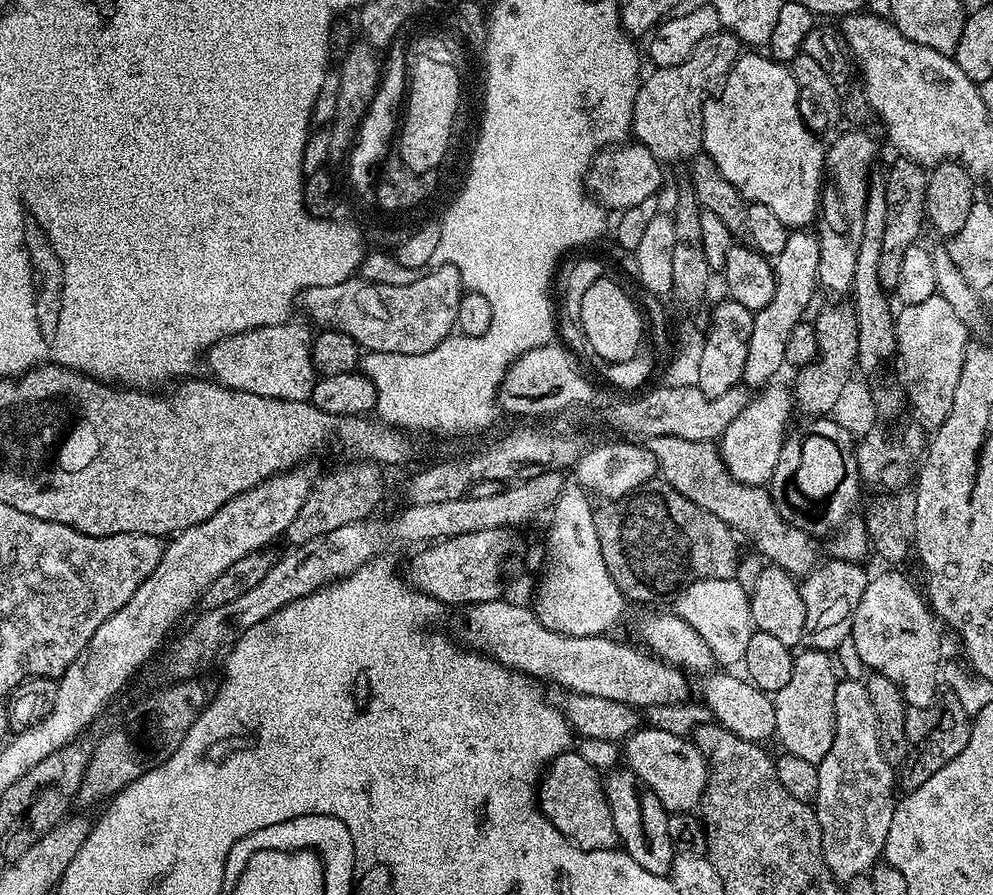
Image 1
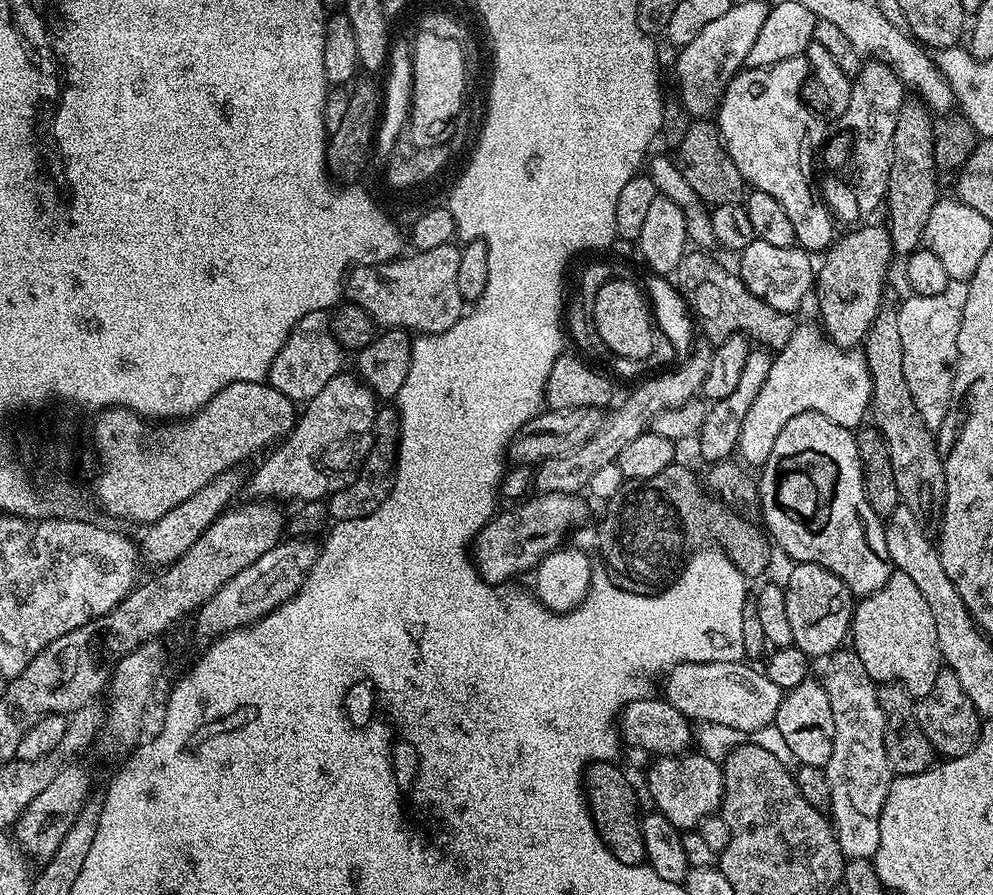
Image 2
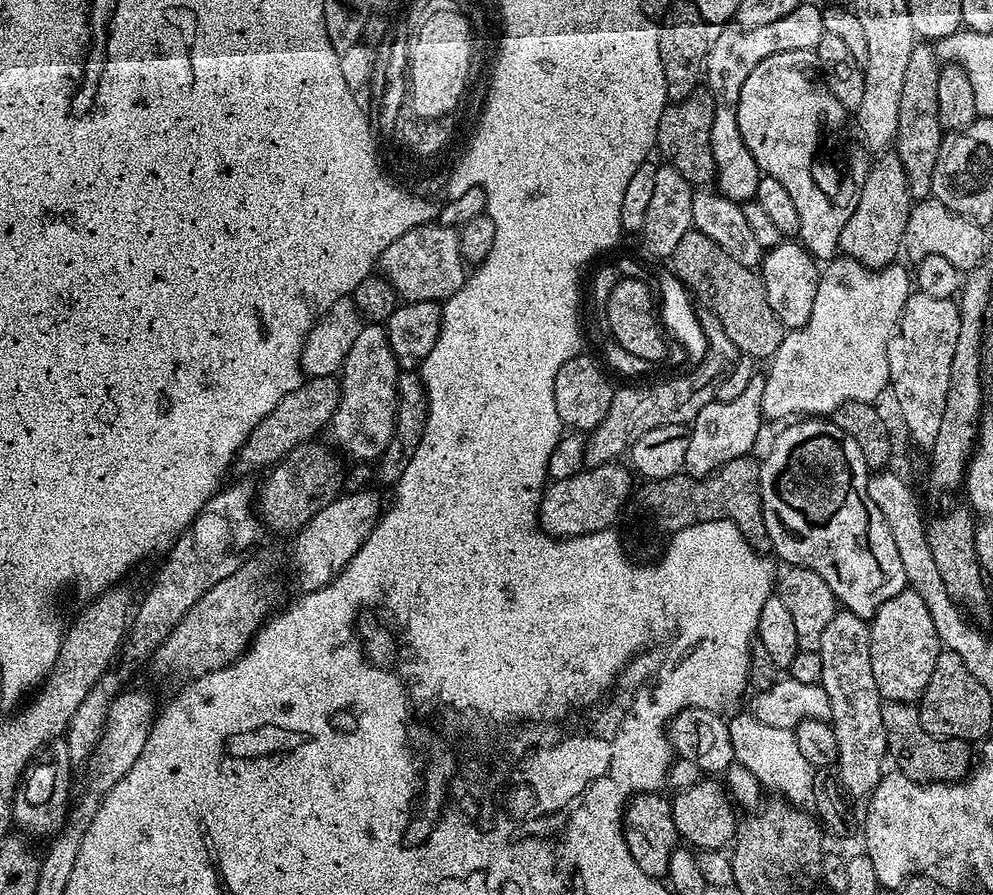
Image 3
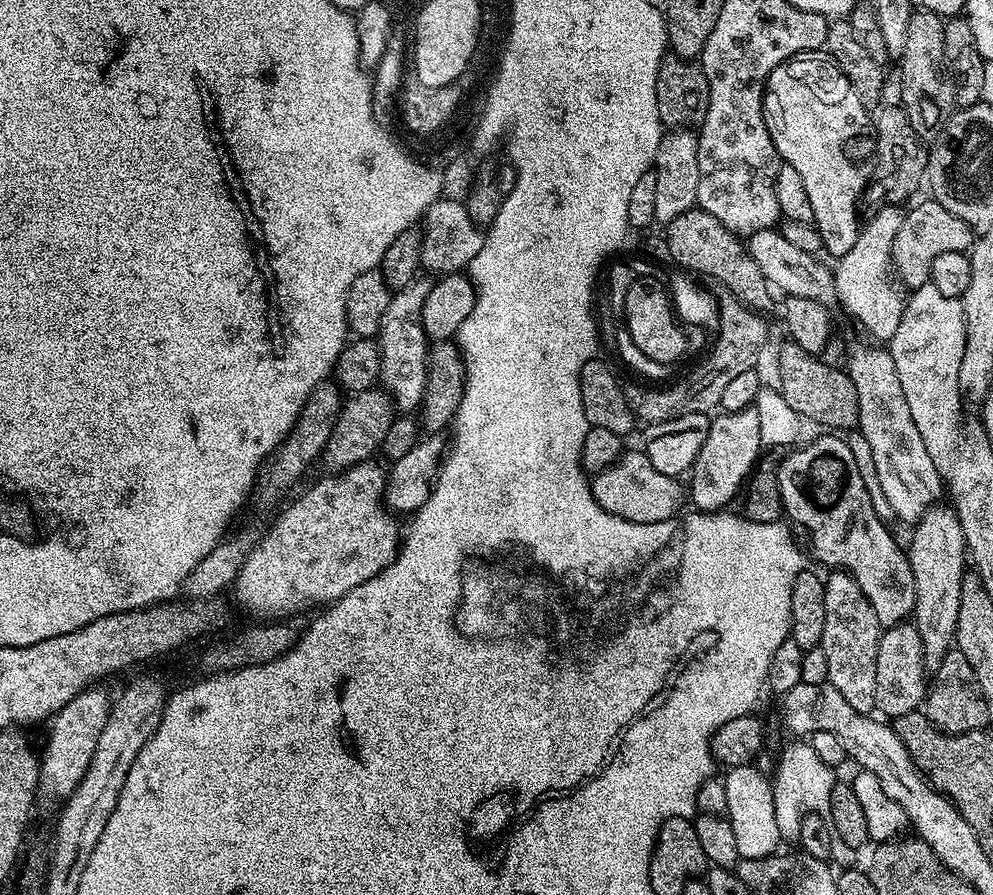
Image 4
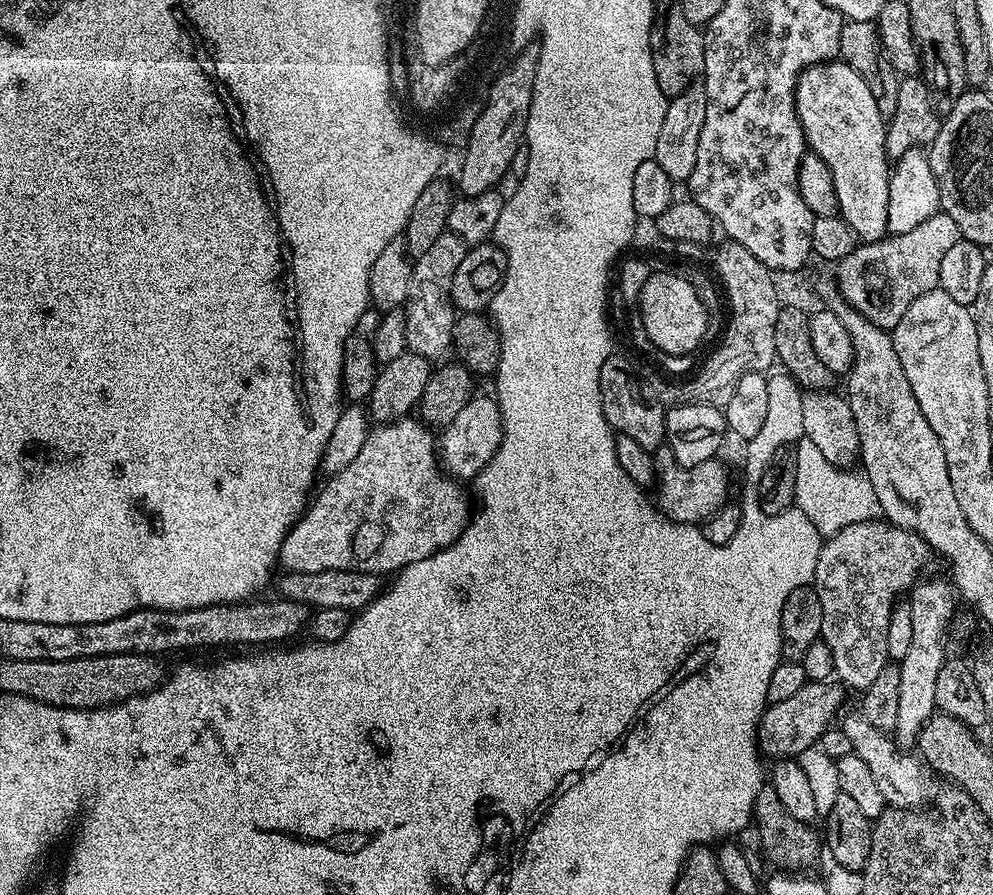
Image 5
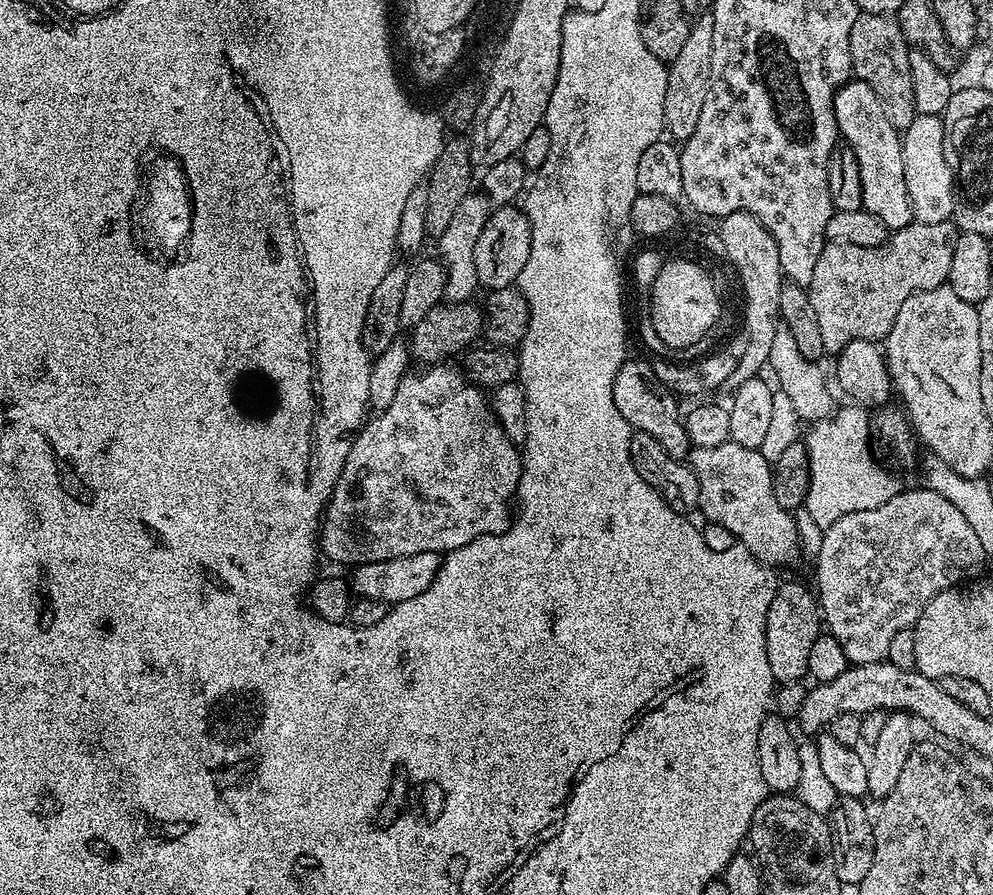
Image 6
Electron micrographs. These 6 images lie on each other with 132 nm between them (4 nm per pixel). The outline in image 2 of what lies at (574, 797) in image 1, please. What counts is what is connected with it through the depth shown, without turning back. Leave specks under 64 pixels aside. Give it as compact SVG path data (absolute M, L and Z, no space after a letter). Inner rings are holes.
M600 760L588 765L582 779L586 789L588 811L592 814L592 823L604 839L604 844L612 851L612 859L629 866L645 863L644 839L640 822L641 813L636 813L636 792L628 785L628 780L616 769L615 763Z

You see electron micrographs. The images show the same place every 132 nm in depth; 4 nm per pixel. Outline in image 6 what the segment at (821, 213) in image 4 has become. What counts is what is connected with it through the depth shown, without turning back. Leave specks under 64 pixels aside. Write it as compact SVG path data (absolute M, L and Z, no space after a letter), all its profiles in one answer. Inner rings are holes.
M853 78L837 88L832 105L843 143L854 150L858 162L863 211L874 214L890 230L913 223L910 194L906 190L906 170L902 164L902 136L897 128L890 126L890 118L886 118L878 94L874 94L866 82Z

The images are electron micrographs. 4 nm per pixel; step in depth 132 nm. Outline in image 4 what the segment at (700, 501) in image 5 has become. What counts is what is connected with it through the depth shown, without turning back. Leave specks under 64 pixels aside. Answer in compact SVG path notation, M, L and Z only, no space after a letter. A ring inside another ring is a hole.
M643 450L621 452L616 464L595 473L590 483L594 498L598 506L602 506L602 510L635 524L653 524L673 519L679 513L676 511L686 504L685 485L683 488L677 477L667 476L661 474L659 470L654 470L654 465Z

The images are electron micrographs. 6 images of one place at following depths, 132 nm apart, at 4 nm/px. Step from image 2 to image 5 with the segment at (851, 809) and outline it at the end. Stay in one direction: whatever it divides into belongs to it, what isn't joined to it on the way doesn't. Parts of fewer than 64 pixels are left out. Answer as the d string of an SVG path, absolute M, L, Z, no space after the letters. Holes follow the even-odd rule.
M881 518L878 520L858 522L827 537L818 554L818 564L814 587L818 594L818 602L822 602L822 639L830 646L830 654L834 654L834 676L845 689L863 690L882 674L888 663L888 647L886 646L886 630L890 630L890 614L896 607L900 596L909 591L921 579L924 567L928 564L930 549L928 543L916 532L899 528Z

